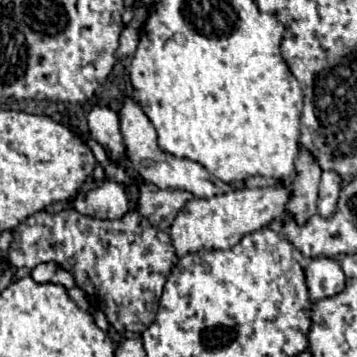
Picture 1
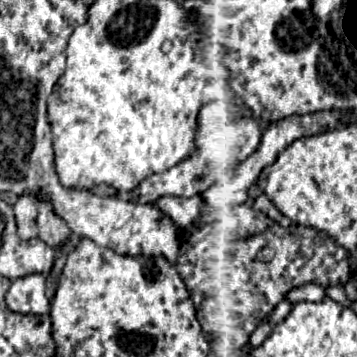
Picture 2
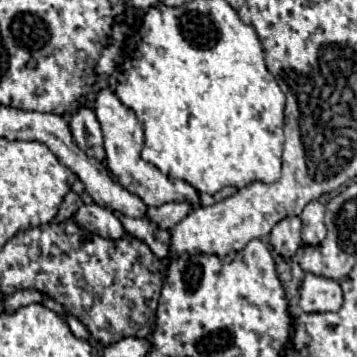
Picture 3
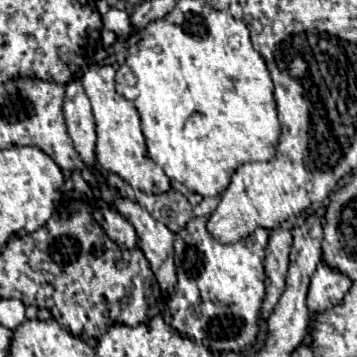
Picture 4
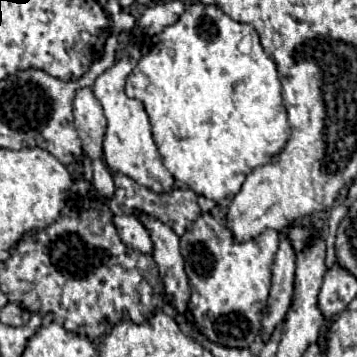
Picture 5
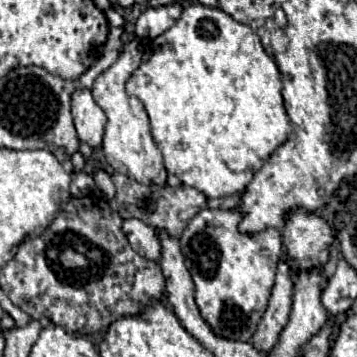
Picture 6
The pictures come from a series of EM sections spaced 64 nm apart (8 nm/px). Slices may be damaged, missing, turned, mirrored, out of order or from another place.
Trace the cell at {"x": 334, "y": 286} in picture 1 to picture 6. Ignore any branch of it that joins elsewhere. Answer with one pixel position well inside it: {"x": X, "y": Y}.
{"x": 344, "y": 287}

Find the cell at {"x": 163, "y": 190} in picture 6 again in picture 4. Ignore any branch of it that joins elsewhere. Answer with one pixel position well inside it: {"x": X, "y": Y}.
{"x": 175, "y": 211}

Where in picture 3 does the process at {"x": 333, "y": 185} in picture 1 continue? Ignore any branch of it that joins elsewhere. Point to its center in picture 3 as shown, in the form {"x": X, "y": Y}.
{"x": 314, "y": 217}

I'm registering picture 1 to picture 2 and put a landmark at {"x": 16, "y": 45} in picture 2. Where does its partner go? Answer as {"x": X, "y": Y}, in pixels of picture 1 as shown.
{"x": 330, "y": 31}

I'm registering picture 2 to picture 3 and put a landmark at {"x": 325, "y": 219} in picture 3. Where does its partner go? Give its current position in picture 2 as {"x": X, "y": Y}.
{"x": 13, "y": 223}

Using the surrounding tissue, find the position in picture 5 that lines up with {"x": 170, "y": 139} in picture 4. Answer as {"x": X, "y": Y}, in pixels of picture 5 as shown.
{"x": 178, "y": 141}

